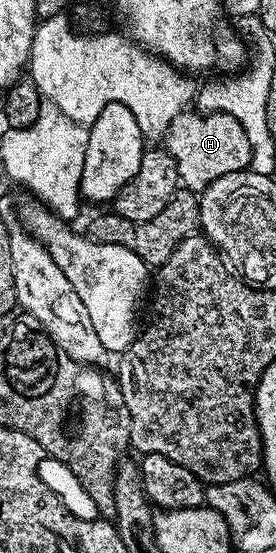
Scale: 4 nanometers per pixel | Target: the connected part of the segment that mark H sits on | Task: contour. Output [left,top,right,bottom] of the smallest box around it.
[166,110,252,194]

